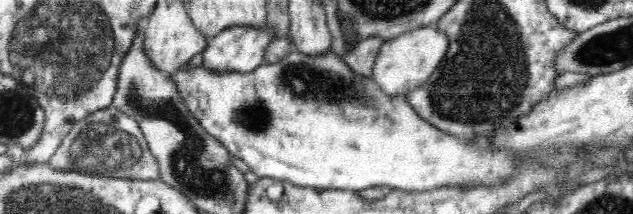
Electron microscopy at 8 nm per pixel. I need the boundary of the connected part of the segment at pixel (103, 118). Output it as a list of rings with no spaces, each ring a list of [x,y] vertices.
[[[111,104],[75,122],[48,161],[53,169],[77,169],[109,177],[156,180],[160,177],[157,158],[149,152],[140,126],[131,115]]]

